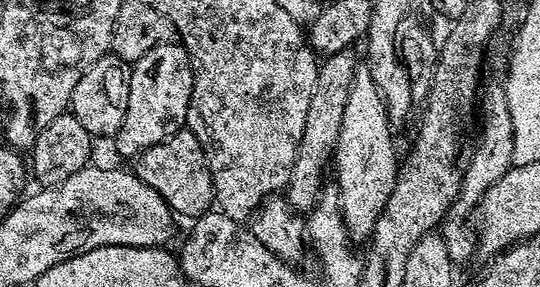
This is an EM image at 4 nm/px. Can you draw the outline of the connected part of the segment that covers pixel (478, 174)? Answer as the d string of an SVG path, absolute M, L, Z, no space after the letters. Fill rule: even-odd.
M496 86L484 96L484 125L480 128L480 137L476 140L476 152L468 156L468 165L462 168L460 182L460 196L452 204L450 215L443 221L442 235L446 242L446 250L450 254L453 265L460 266L463 260L468 260L478 248L478 240L473 229L464 225L464 219L473 215L474 209L480 200L513 167L512 155L514 154L514 126L510 122L510 106L504 97L503 87Z

